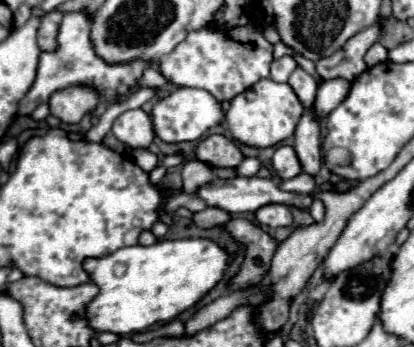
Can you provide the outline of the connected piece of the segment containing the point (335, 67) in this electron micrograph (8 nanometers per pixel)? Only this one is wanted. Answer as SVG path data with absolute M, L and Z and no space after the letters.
M382 20L374 22L372 26L364 28L362 32L354 34L342 48L338 48L332 56L320 58L316 62L316 72L322 80L334 80L334 78L346 78L356 80L368 66L364 62L366 52L380 42L382 38Z

